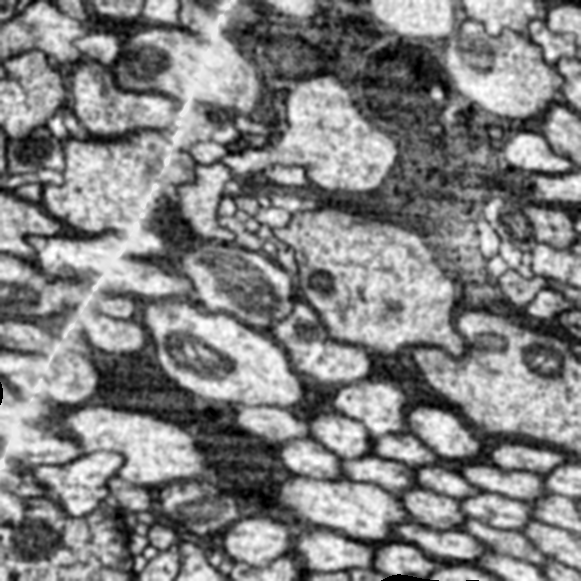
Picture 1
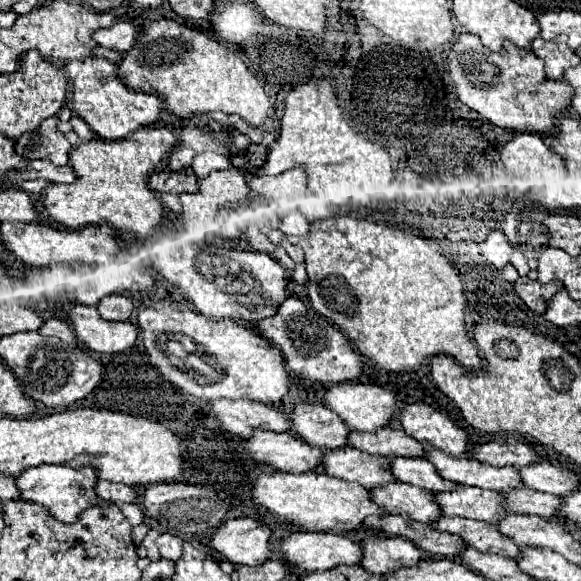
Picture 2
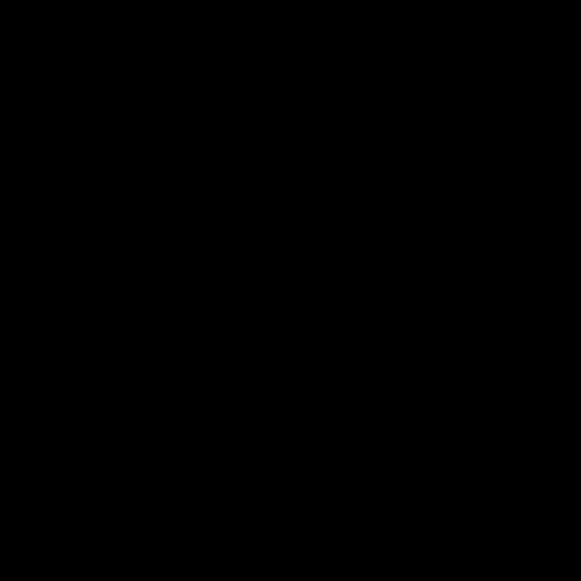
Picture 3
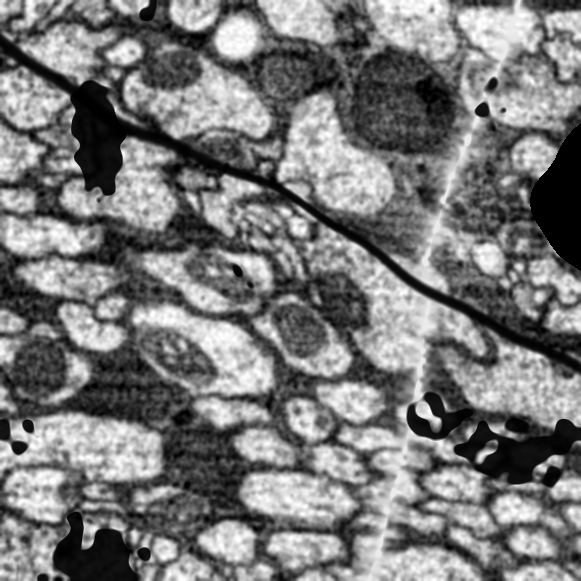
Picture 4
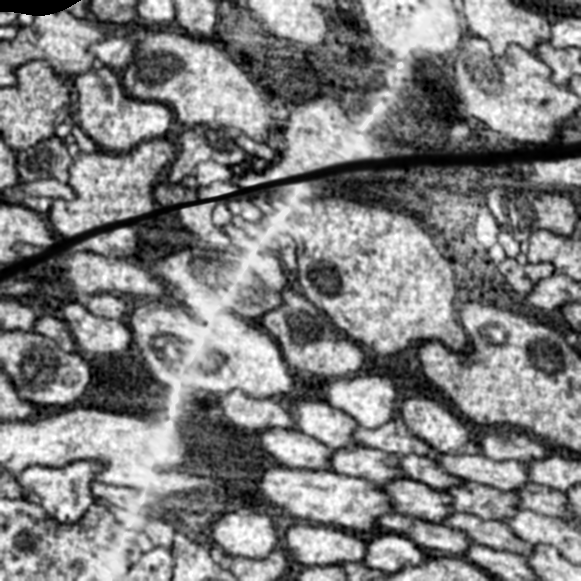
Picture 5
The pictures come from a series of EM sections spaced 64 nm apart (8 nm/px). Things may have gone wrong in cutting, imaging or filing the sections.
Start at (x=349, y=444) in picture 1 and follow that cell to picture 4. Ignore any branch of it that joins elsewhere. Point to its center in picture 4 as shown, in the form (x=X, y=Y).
(x=309, y=422)

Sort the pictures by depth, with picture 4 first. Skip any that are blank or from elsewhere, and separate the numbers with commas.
4, 2, 5, 1

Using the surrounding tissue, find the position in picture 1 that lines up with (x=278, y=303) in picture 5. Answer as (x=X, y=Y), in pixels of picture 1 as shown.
(x=280, y=307)

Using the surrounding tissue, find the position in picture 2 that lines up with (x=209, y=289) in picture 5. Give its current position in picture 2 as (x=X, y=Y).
(x=217, y=287)

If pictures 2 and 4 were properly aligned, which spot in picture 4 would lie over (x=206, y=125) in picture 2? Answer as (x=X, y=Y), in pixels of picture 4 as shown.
(x=204, y=144)

